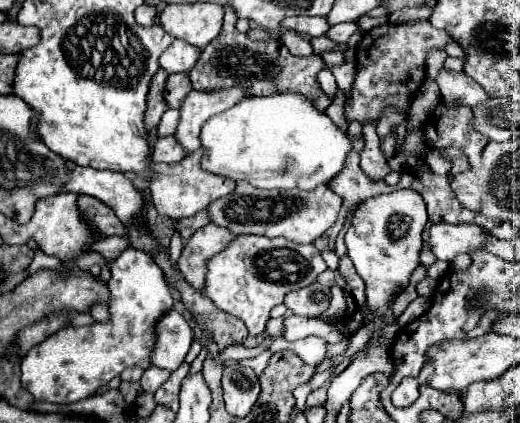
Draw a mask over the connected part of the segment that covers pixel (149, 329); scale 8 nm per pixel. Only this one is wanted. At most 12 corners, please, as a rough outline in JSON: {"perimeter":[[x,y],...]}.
{"perimeter":[[111,266],[109,320],[67,326],[21,360],[35,400],[93,396],[151,366],[173,308],[161,268]]}

